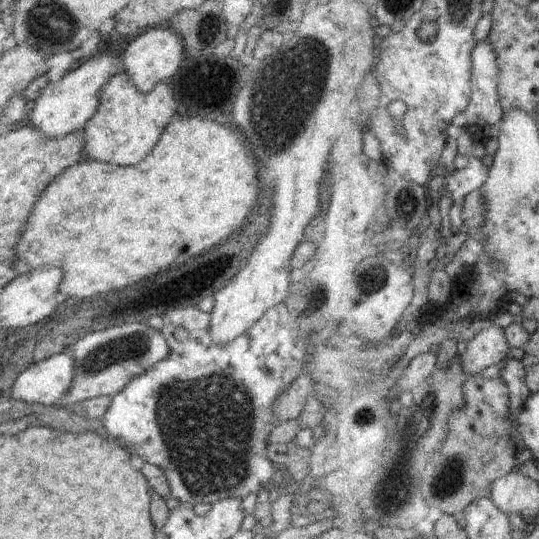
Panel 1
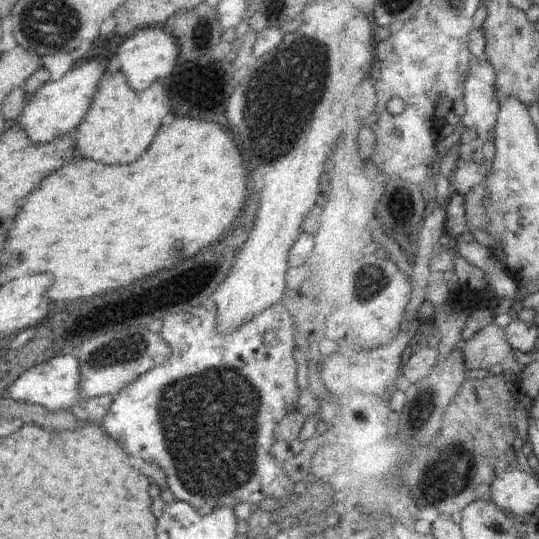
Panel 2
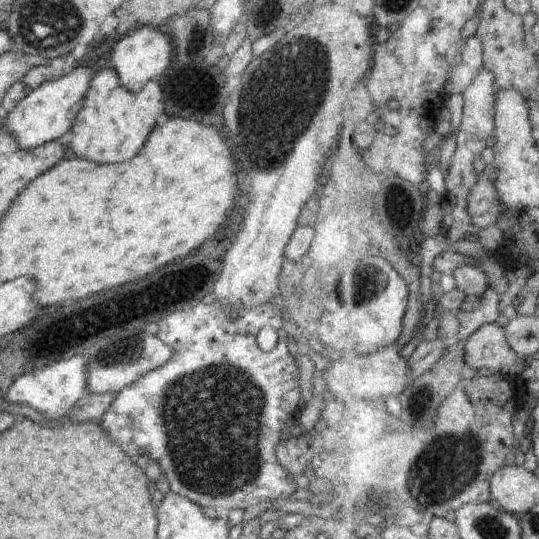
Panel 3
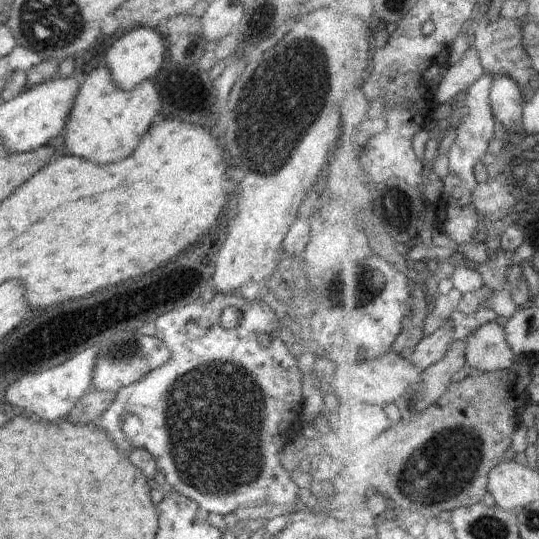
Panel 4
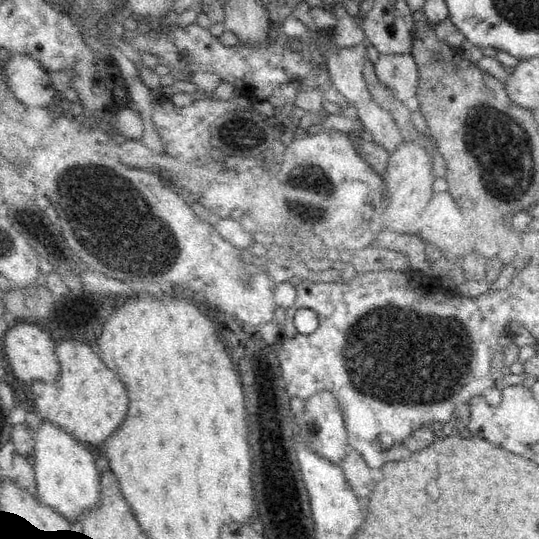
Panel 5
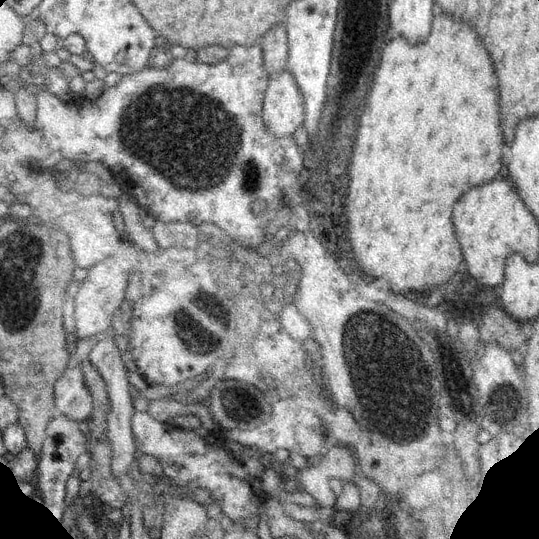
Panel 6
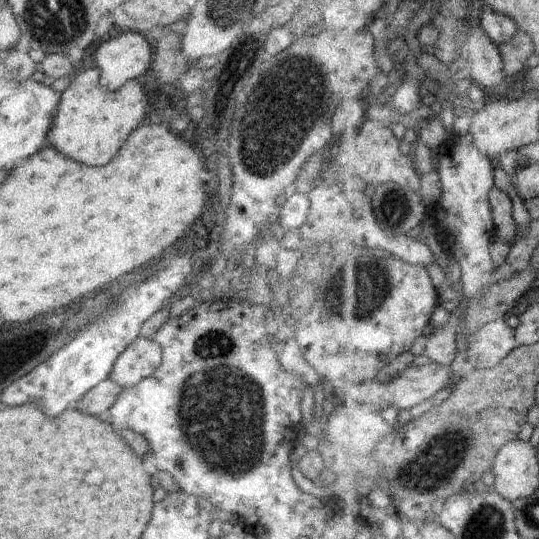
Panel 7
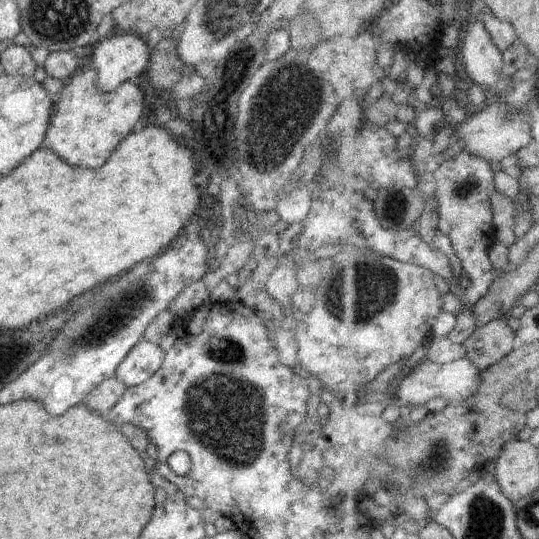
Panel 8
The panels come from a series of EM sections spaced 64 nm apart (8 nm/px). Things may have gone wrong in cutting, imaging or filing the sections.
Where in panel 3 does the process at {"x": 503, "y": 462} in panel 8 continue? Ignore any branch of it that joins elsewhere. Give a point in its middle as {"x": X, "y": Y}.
{"x": 516, "y": 489}

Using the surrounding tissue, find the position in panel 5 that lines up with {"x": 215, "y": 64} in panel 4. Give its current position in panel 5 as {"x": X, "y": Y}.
{"x": 57, "y": 273}

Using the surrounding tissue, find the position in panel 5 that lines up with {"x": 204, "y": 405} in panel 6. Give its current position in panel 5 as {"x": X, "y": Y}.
{"x": 273, "y": 119}

